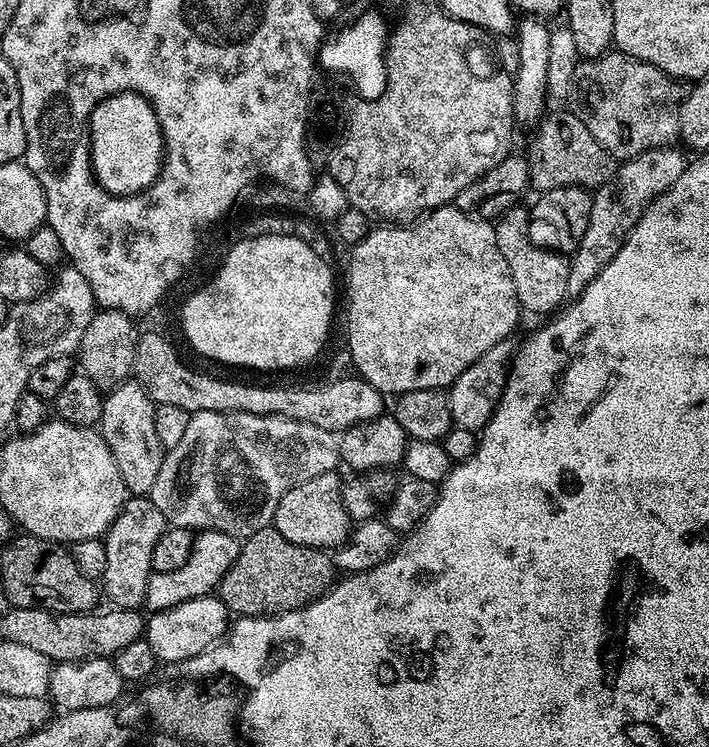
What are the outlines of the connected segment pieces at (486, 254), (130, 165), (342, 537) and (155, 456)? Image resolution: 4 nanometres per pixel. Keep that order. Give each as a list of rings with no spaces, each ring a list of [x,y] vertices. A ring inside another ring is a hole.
[[[441,206],[431,209],[417,224],[412,224],[409,228],[376,228],[373,227],[362,238],[362,242],[351,245],[352,261],[348,264],[348,346],[346,352],[352,356],[355,364],[355,371],[360,379],[370,382],[385,394],[399,394],[401,392],[413,392],[414,390],[437,390],[447,389],[453,384],[490,346],[498,342],[509,339],[513,335],[516,323],[522,317],[522,309],[518,298],[514,294],[514,282],[510,278],[510,270],[506,258],[502,258],[502,250],[498,250],[498,238],[495,227],[489,221],[480,220],[476,216],[471,216],[469,212],[464,212],[455,206]]]
[[[137,92],[109,96],[92,111],[89,120],[92,172],[97,184],[111,196],[143,192],[157,179],[163,163],[163,136],[157,114]]]
[[[336,472],[318,474],[318,478],[310,478],[294,486],[294,490],[286,490],[286,494],[282,494],[282,502],[278,502],[278,510],[272,519],[282,538],[321,550],[334,550],[348,539],[350,519],[343,505],[343,483],[338,477]]]
[[[129,378],[116,385],[104,396],[104,405],[98,431],[103,436],[114,462],[118,462],[118,474],[122,474],[125,489],[134,496],[148,496],[164,461],[164,452],[154,430],[156,404],[148,397],[148,391],[135,379]]]

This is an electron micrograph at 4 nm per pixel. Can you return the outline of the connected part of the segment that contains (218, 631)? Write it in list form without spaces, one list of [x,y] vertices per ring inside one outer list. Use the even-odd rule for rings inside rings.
[[[219,595],[190,598],[190,602],[182,602],[178,606],[170,606],[170,610],[153,612],[146,620],[146,639],[156,655],[157,661],[171,666],[202,654],[212,647],[217,640],[224,639],[230,627],[230,613]]]

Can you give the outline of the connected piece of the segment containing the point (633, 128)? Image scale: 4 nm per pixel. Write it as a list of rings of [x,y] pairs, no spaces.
[[[609,50],[594,60],[581,59],[576,65],[572,82],[567,89],[572,99],[571,111],[594,134],[598,146],[606,150],[617,161],[633,160],[638,154],[655,148],[667,148],[679,137],[679,108],[686,95],[681,81],[667,76],[662,70],[641,60],[634,60],[619,50]]]

